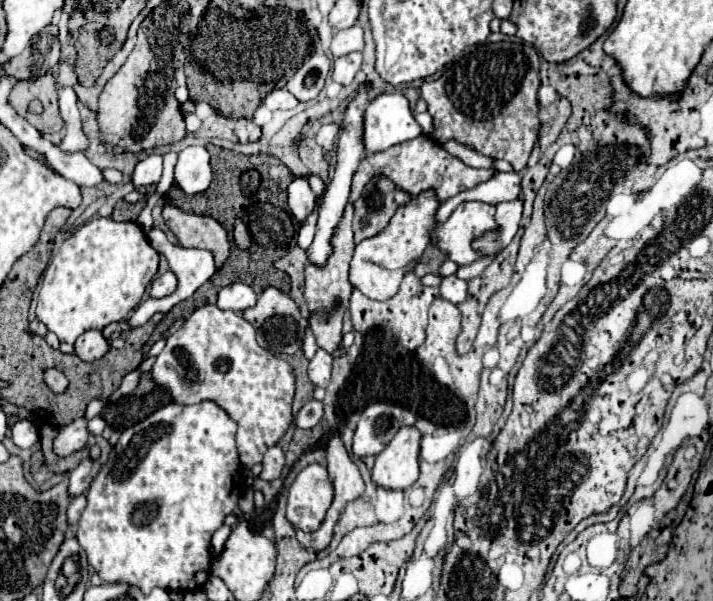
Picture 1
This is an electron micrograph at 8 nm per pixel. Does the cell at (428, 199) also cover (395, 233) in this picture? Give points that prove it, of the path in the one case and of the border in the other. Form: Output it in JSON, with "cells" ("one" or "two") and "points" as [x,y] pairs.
{"cells":"one","points":[[413,214]]}

